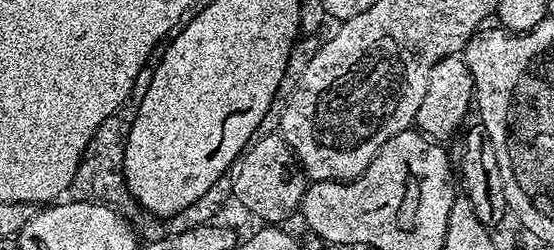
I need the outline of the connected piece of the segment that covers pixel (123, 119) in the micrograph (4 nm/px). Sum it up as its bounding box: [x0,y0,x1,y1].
[73,105,141,225]

